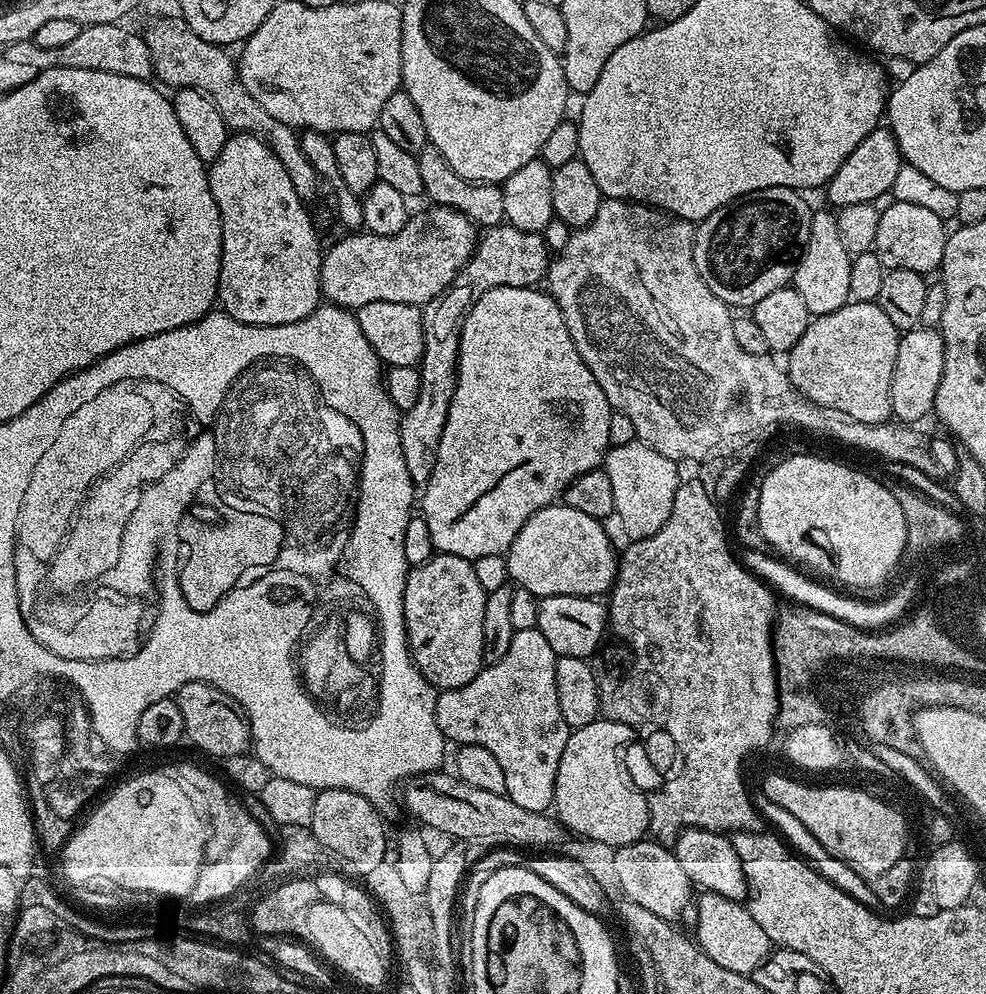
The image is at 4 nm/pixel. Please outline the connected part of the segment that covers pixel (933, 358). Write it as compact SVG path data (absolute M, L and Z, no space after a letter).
M921 326L901 335L898 342L898 358L894 358L894 374L890 386L892 416L897 421L912 426L916 424L915 420L922 419L927 412L929 415L935 409L943 369L944 339L937 329Z

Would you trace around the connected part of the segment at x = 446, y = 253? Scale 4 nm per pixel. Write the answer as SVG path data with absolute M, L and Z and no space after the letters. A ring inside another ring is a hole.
M428 206L425 212L409 215L406 226L393 236L379 236L367 230L348 234L345 240L340 240L332 249L323 253L320 262L320 290L323 299L339 308L355 310L366 306L366 302L406 302L423 306L455 278L460 267L470 259L476 248L478 229L464 214L458 214L452 208Z

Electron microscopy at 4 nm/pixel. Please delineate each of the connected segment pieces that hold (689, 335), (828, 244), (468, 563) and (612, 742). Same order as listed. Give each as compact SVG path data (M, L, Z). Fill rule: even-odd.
M604 198L598 214L585 228L575 229L566 246L549 263L547 291L561 308L566 330L570 330L574 346L578 346L582 362L590 366L590 374L602 386L602 394L606 394L613 410L634 422L636 439L641 444L677 462L707 462L733 456L779 428L794 427L799 420L802 431L829 436L852 450L858 418L806 399L771 355L746 354L734 342L733 309L702 282L694 262L695 241L693 221L631 200Z
M813 211L810 218L810 238L800 255L800 261L792 275L791 287L798 290L798 295L806 301L809 317L830 314L850 300L850 266L853 256L842 246L838 235L836 212Z
M436 554L425 564L415 565L406 578L406 590L402 599L404 624L402 630L408 636L408 651L418 670L431 682L433 688L457 688L466 686L470 678L484 667L482 654L482 617L486 611L488 593L482 590L471 560L458 558L454 554Z
M597 718L590 726L569 731L562 762L558 762L554 812L569 833L577 832L600 844L632 844L645 839L648 827L647 795L636 792L636 784L624 765L624 747L634 740L634 730L621 720Z

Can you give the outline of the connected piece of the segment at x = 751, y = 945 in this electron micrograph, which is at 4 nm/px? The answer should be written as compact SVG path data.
M701 891L696 904L696 936L694 932L695 943L699 944L710 958L714 958L714 962L718 962L718 966L722 966L722 970L734 970L734 974L742 974L743 976L751 976L752 971L758 966L762 966L764 959L773 952L774 945L770 938L766 938L766 933L762 930L762 926L758 926L758 922L754 922L754 914L750 914L750 910L741 901L731 900L730 898L722 898L713 892Z

